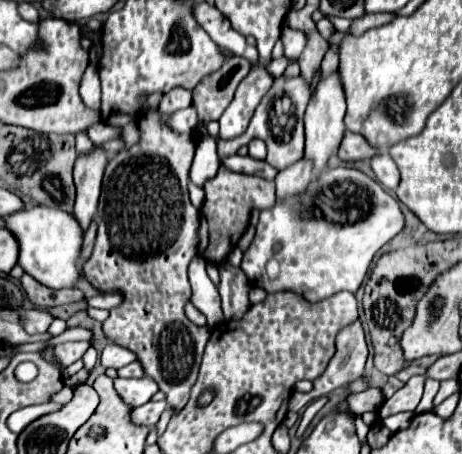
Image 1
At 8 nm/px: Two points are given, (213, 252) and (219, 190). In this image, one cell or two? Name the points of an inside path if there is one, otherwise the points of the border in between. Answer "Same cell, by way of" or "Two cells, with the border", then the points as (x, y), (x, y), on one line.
Same cell, by way of (221, 218)

